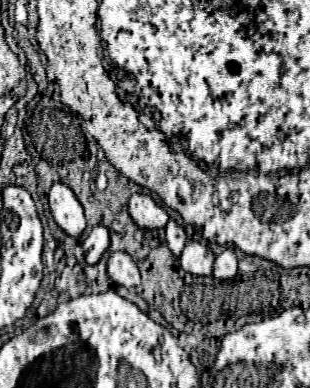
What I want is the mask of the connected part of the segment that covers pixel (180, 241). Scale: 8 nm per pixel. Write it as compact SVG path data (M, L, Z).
M170 220L166 224L166 242L168 242L168 248L172 250L172 254L178 258L186 244L186 234L184 234L184 228L180 228L174 220Z

